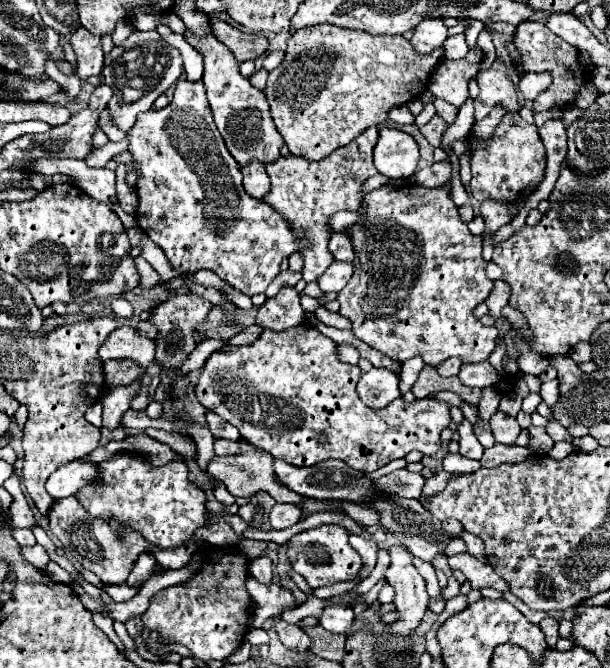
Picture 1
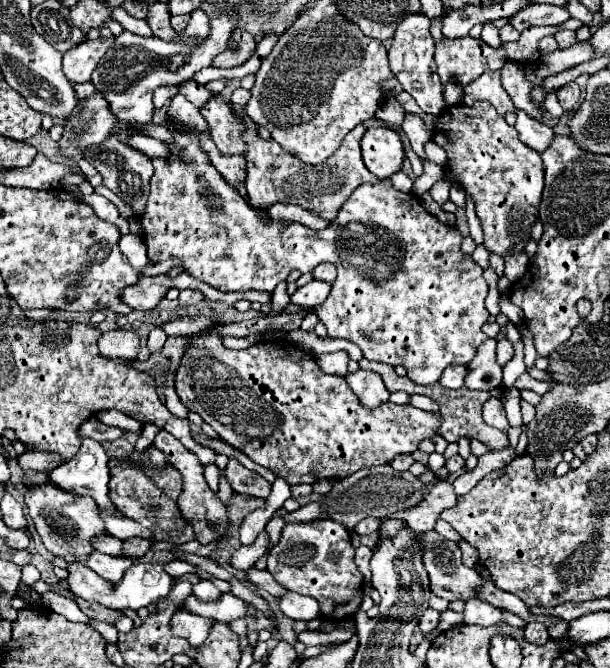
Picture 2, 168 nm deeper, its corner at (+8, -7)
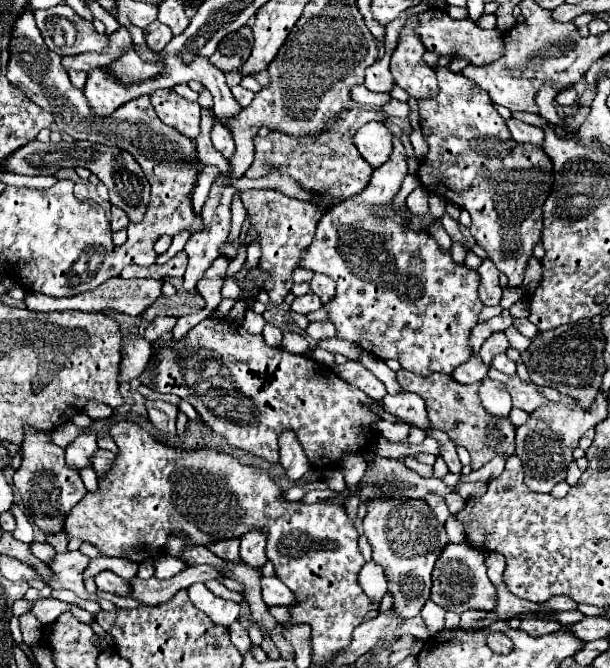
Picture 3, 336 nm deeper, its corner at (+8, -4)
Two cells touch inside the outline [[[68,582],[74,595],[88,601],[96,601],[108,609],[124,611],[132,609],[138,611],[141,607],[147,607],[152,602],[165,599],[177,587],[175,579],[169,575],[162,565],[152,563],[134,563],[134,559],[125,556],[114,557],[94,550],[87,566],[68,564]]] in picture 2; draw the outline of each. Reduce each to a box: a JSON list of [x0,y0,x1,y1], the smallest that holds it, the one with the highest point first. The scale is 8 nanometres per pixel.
[[87,550,134,583],[68,563,177,611]]

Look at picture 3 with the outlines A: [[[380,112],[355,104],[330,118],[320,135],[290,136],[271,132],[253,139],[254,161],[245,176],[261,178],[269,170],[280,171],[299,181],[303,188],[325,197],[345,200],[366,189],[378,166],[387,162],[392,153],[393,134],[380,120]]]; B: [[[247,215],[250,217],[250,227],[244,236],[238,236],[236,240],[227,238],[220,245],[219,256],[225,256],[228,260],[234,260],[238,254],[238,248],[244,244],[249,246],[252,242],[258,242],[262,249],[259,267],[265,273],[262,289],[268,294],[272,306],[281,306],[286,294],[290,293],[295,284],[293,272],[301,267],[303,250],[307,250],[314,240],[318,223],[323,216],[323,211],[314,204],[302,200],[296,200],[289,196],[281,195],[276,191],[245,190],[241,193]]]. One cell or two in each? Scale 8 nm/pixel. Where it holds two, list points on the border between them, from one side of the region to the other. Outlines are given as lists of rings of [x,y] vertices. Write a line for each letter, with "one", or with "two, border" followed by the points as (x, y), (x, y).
A: two, border (379, 120), (368, 121), (352, 136), (357, 151), (374, 169)
B: one

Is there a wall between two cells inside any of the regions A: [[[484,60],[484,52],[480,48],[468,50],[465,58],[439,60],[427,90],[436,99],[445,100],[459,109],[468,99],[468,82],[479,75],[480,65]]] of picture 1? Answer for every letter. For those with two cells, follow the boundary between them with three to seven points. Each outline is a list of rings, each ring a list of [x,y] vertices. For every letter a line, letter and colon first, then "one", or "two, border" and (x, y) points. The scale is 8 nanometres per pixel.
A: one

